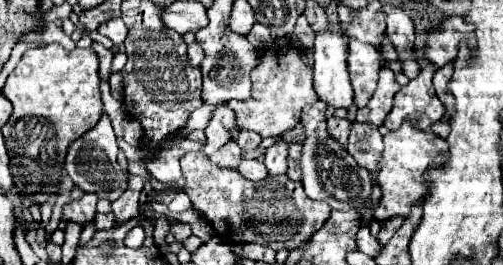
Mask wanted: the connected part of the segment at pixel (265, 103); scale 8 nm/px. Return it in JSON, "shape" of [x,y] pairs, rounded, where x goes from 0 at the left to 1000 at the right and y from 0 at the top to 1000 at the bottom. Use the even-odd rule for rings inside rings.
{"shape":[[[551,170],[547,185],[555,200],[563,192],[567,215],[519,208],[515,245],[499,268],[503,366],[491,381],[459,374],[451,389],[467,419],[471,472],[479,487],[507,494],[519,517],[559,517],[567,494],[575,494],[579,479],[590,472],[598,411],[634,374],[626,336],[622,336],[622,253],[602,230],[606,215],[579,170]]]}

